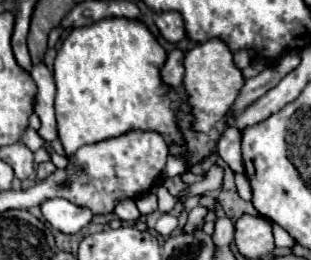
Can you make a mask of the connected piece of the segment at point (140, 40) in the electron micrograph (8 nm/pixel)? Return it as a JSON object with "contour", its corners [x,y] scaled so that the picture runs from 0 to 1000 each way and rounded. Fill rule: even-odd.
{"contour":[[[328,73],[328,88],[232,112],[225,135],[206,150],[174,235],[174,412],[186,465],[186,527],[206,558],[212,604],[232,604],[264,558],[367,535],[412,504],[502,504],[547,558],[598,558],[598,535],[566,465],[566,412],[553,412],[553,396],[572,388],[572,358],[514,288],[527,242],[527,181],[444,73]]]}

